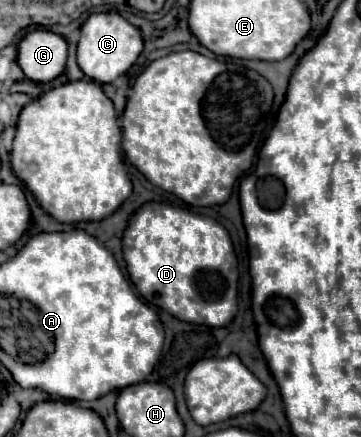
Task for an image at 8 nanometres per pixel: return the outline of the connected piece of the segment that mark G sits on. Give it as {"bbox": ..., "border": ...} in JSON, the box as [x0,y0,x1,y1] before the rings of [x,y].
{"bbox":[18,30,68,82],"border":[[[50,30],[28,32],[18,46],[18,64],[26,78],[34,82],[50,82],[64,72],[68,44]]]}

